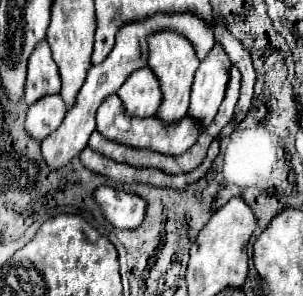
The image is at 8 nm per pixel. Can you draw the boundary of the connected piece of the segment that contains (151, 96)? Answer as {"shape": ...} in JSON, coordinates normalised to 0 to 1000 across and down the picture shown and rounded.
{"shape":[[[492,226],[432,247],[432,260],[399,287],[386,321],[406,341],[413,382],[439,395],[498,395],[531,355],[525,274]]]}

